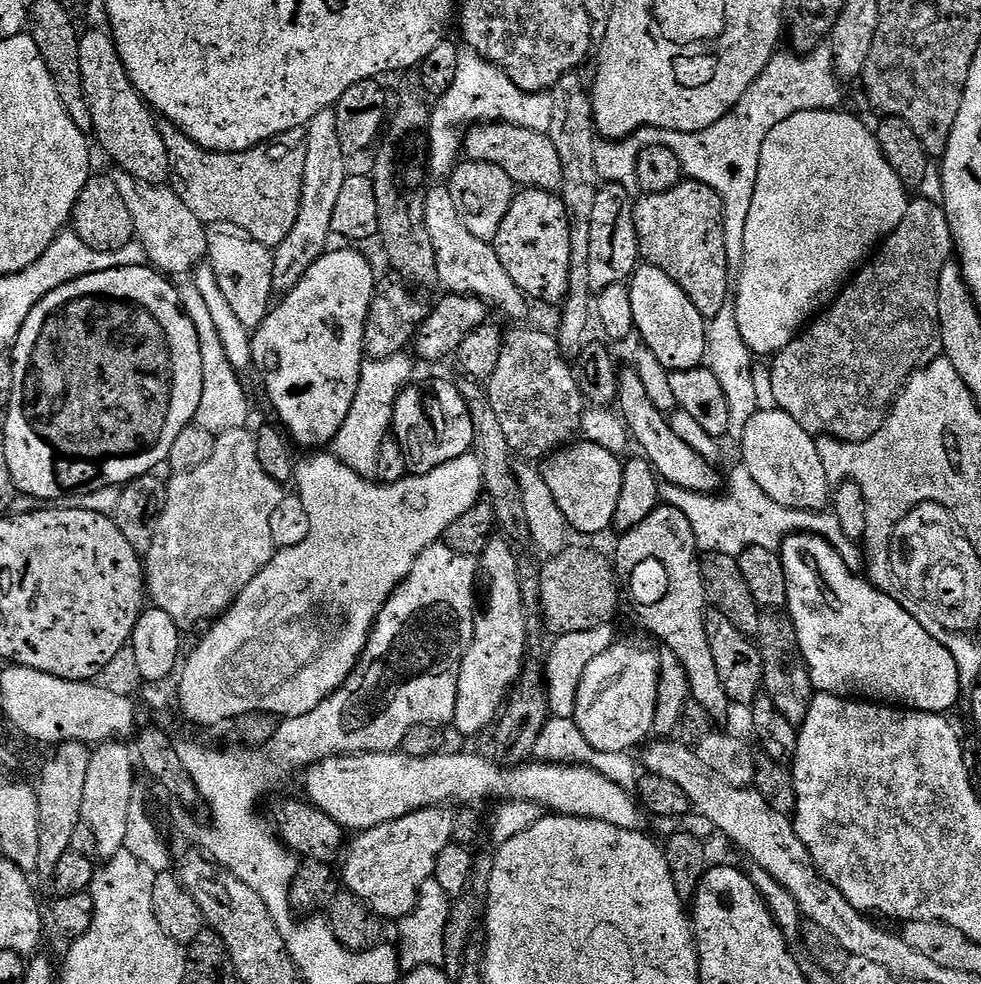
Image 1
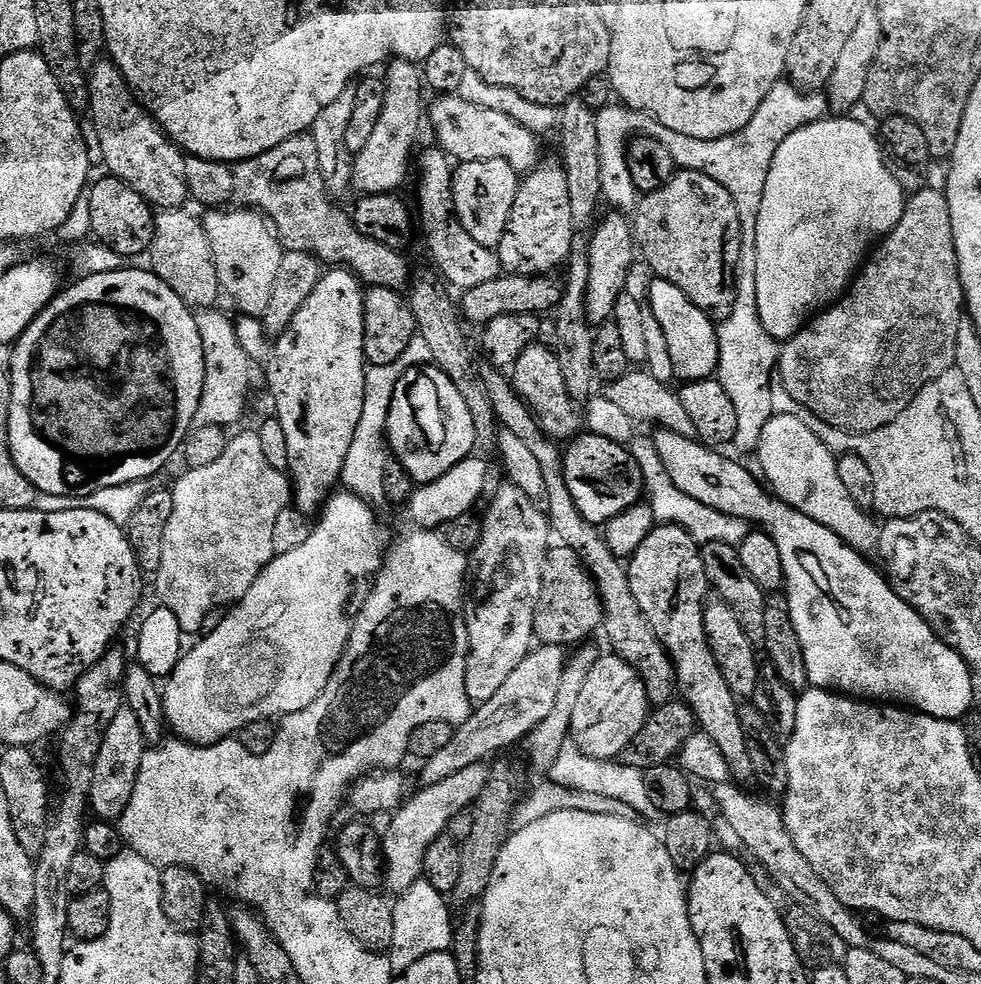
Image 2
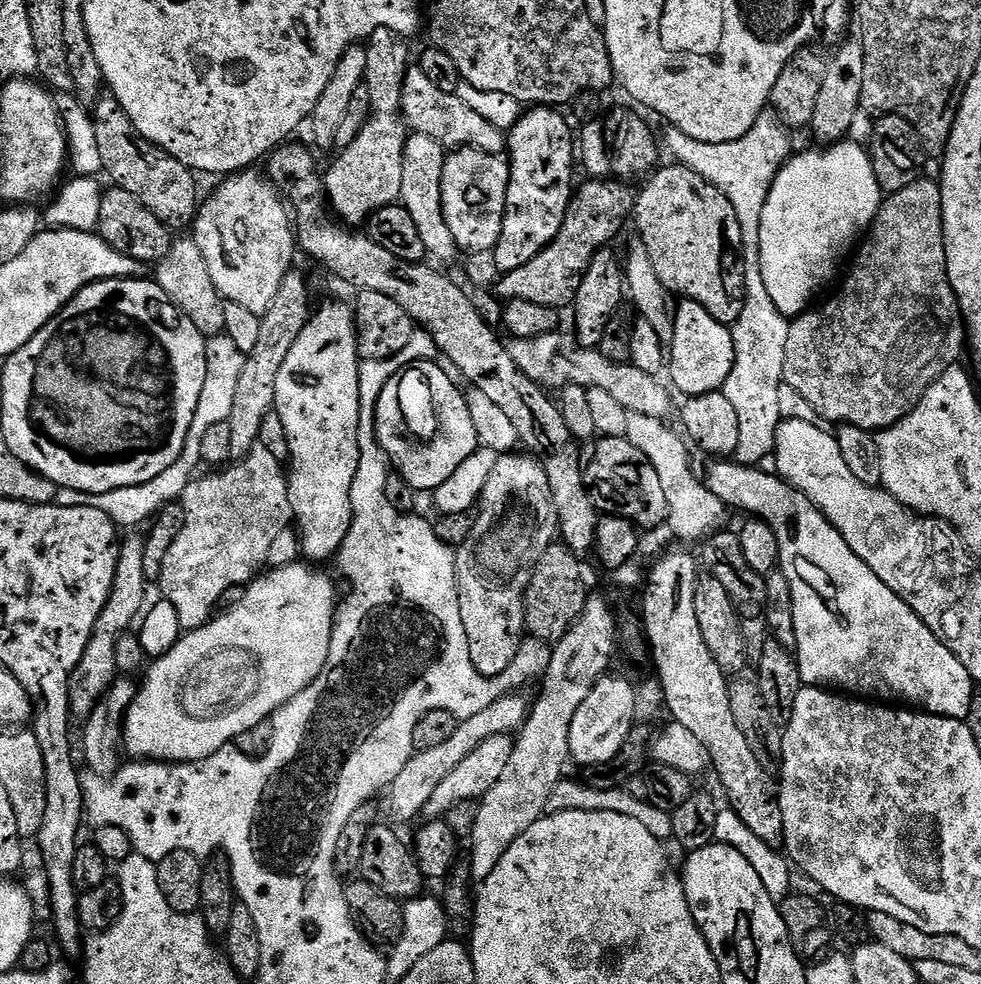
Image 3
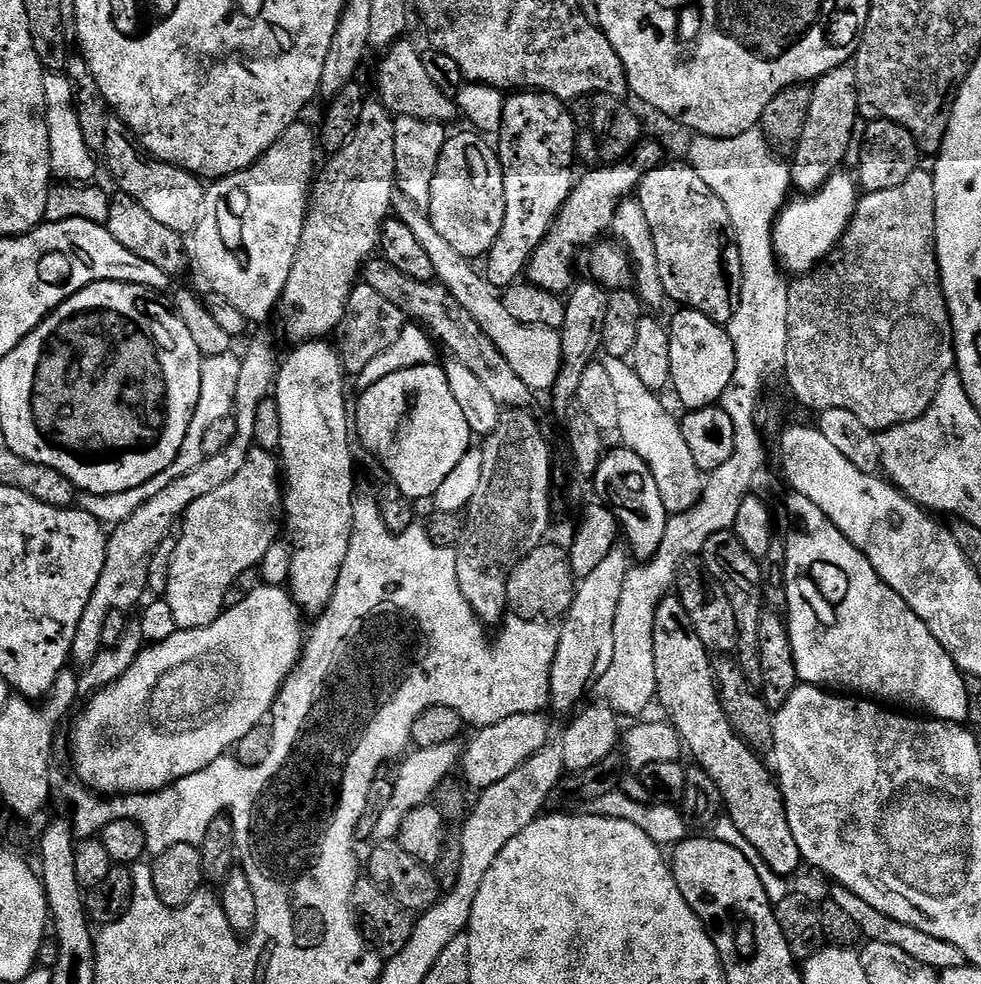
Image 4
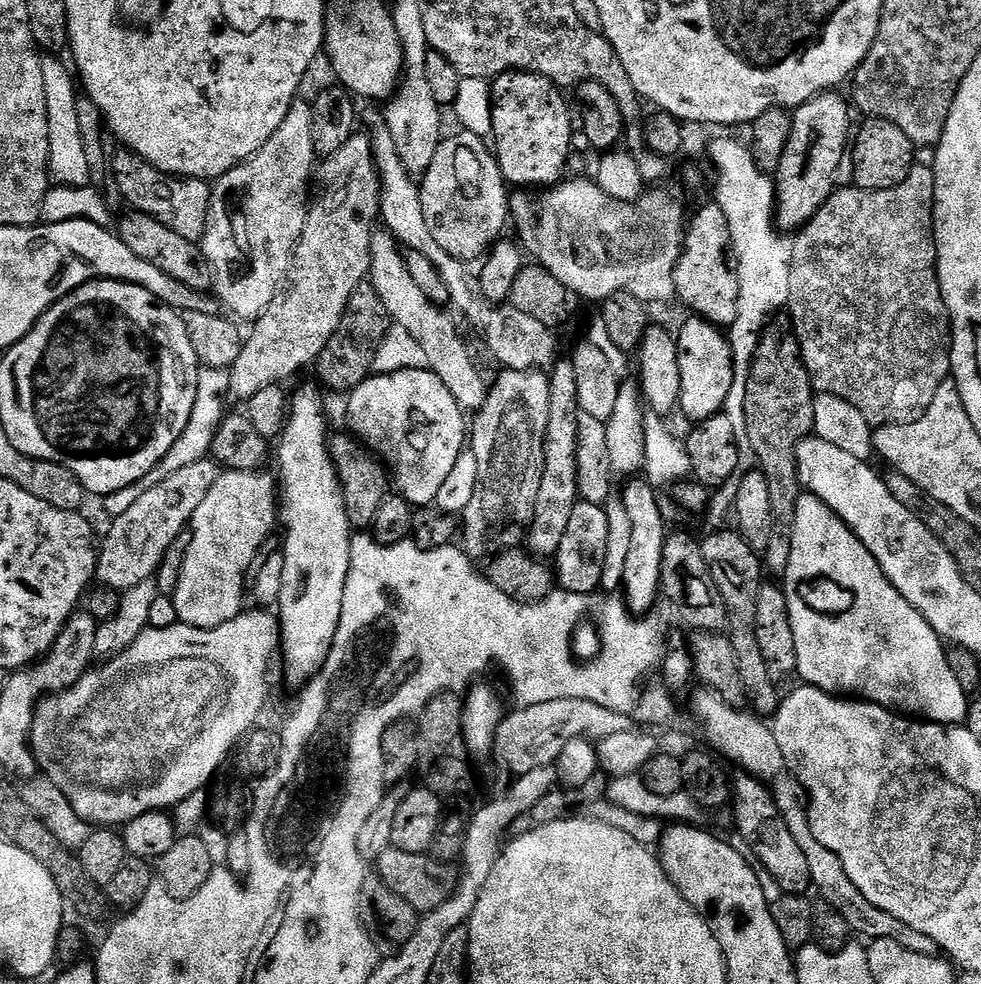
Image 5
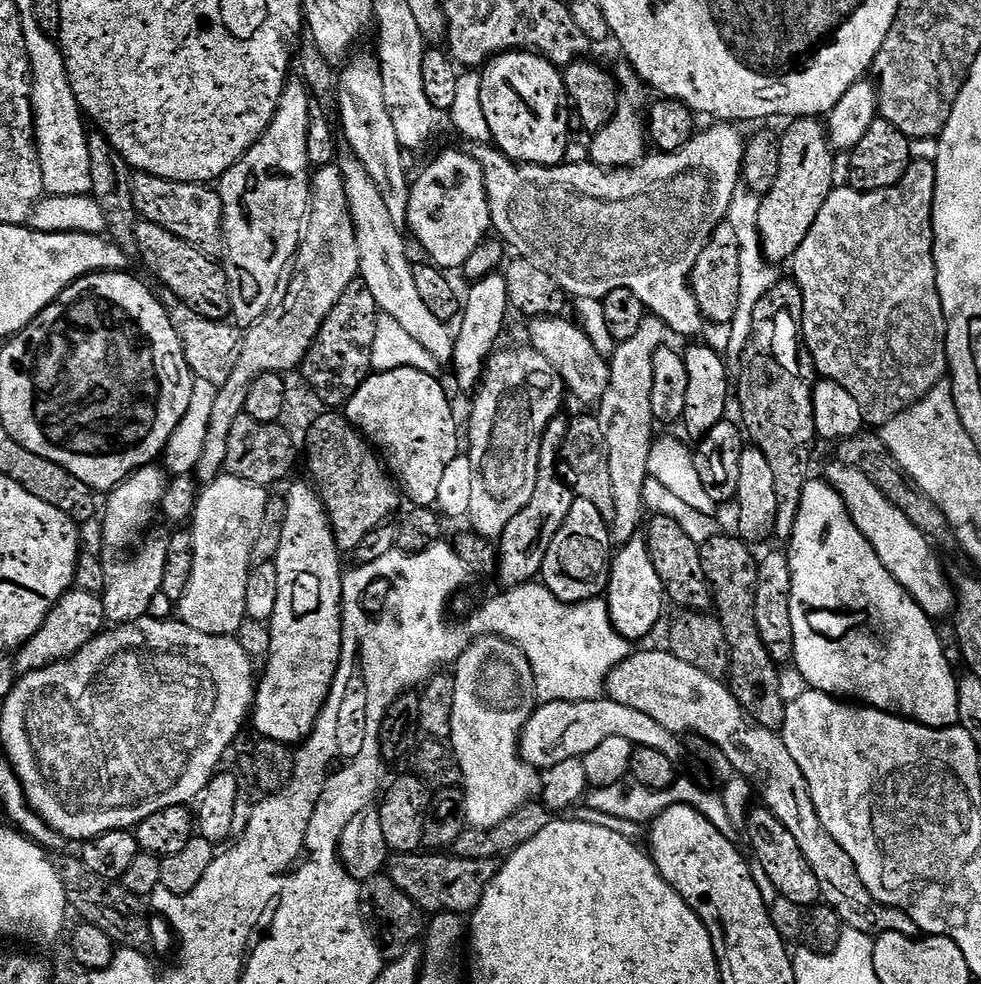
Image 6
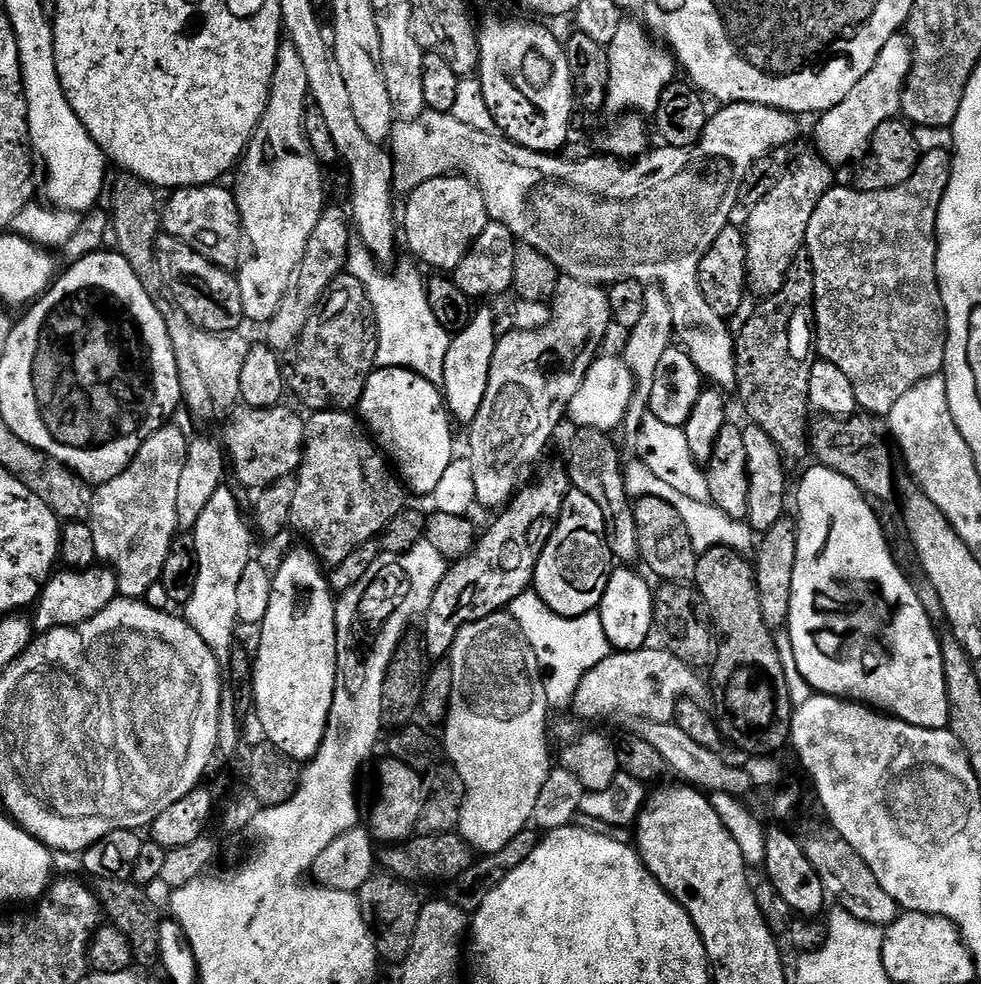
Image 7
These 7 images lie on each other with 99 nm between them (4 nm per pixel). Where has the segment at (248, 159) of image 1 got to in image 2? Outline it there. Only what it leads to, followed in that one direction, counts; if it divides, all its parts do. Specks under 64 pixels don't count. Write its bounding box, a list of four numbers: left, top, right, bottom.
[184,134,410,289]

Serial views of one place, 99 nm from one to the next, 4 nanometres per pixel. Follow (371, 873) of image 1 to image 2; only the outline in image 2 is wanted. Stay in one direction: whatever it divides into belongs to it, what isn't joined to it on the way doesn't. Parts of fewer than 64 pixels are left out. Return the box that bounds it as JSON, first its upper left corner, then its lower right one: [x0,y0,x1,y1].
[382,763,490,892]

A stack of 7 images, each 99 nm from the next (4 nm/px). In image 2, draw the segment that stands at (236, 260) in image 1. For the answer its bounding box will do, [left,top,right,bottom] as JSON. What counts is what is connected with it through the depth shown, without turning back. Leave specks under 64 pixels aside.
[202,210,282,317]

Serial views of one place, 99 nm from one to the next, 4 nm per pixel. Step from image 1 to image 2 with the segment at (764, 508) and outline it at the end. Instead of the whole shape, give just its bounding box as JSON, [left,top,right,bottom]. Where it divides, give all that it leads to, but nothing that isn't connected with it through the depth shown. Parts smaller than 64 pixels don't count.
[630,439,750,546]

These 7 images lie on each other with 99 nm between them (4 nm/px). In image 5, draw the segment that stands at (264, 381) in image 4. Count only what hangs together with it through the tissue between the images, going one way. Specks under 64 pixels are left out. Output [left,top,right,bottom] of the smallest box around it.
[95,462,221,594]

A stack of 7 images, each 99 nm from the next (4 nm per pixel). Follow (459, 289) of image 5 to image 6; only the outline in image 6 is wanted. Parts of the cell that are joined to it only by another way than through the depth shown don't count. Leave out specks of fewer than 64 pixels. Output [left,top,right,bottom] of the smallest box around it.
[338,52,412,230]

